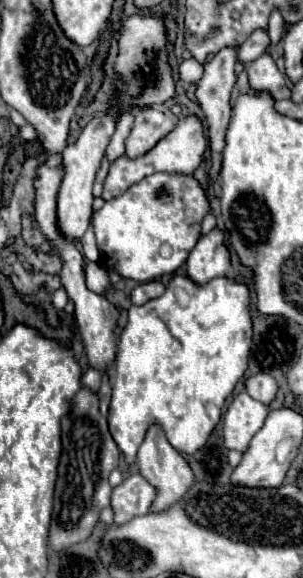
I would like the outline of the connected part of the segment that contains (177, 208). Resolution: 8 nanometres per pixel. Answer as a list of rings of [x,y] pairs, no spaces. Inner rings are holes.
[[[153,173],[123,195],[105,201],[93,215],[99,263],[137,283],[173,275],[199,241],[201,221],[207,213],[209,199],[195,177]]]

